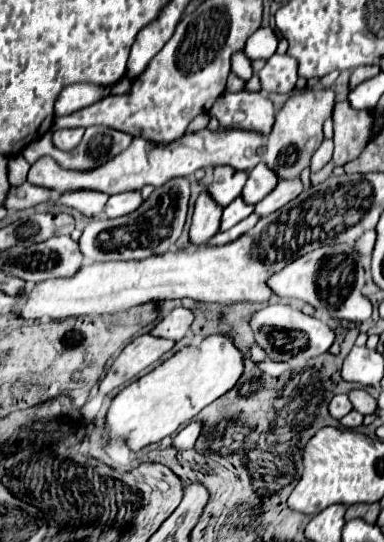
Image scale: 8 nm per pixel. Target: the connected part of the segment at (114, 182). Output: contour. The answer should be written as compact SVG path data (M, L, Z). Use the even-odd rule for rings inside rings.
M310 89L296 93L286 101L286 105L276 115L270 135L246 133L237 129L220 129L212 133L208 129L202 129L196 133L186 133L168 145L148 145L144 139L134 139L124 153L92 171L66 171L52 157L40 157L30 167L28 181L32 185L42 185L54 191L96 189L108 195L116 195L142 189L144 185L160 187L172 177L188 177L196 169L204 169L208 165L230 165L238 170L250 171L260 161L266 163L268 169L278 175L278 179L296 179L306 167L310 167L310 159L324 139L322 125L332 115L333 108L332 89Z

